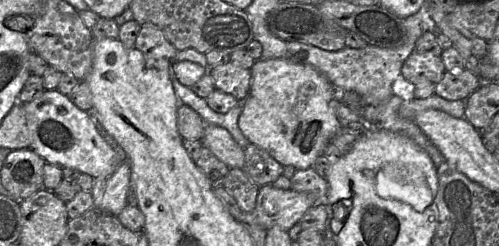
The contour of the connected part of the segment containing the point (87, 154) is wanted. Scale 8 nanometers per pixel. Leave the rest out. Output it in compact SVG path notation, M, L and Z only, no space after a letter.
M45 90L39 98L23 104L23 106L30 133L30 148L47 163L75 169L80 173L92 176L94 179L109 178L118 168L119 157L100 135L90 115L77 108L67 96L57 90Z

